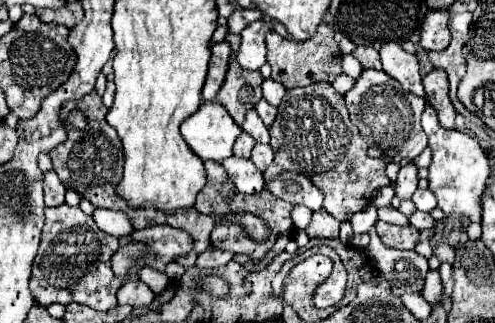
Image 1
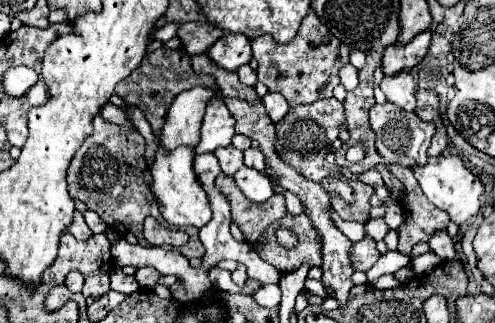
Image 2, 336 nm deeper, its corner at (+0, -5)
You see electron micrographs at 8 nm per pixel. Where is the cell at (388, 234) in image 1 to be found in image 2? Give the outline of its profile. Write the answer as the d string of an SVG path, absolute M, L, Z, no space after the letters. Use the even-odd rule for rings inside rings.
M364 238L354 244L352 248L352 260L356 270L370 270L380 258L380 252L376 248L376 242L370 238Z

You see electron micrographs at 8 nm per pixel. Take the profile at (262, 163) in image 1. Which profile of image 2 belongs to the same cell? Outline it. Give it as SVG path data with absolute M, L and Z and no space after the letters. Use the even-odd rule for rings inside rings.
M256 148L244 150L244 164L258 170L258 172L264 172L264 156L262 156L262 152L256 150Z

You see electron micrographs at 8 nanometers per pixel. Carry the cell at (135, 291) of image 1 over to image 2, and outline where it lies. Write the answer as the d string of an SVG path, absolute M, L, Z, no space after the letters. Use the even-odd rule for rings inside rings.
M114 268L112 276L110 276L110 288L116 290L116 292L122 292L122 294L126 294L126 296L130 296L130 294L138 292L140 286L138 286L138 282L136 282L134 276L124 274L122 268Z

